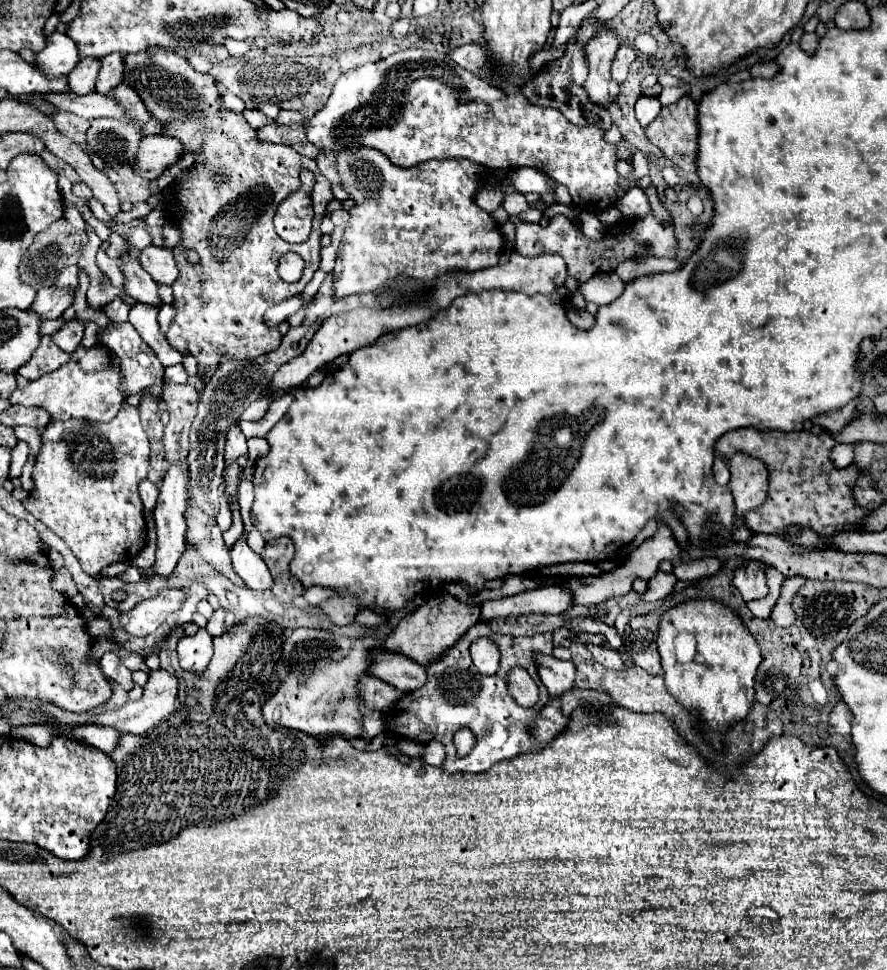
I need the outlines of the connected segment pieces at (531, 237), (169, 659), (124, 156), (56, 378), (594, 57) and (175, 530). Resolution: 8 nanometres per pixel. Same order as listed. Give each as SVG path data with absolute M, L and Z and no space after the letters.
M651 184L649 188L645 188L645 194L651 202L651 214L641 218L641 220L631 220L631 222L619 222L617 226L621 228L619 234L611 234L605 232L605 240L601 242L593 242L589 238L583 236L583 232L571 224L569 218L565 216L555 216L547 228L533 224L533 222L525 222L521 220L517 214L509 216L509 222L515 224L517 230L517 240L515 240L515 250L521 256L537 256L543 252L555 252L561 254L563 260L567 262L567 270L569 276L573 276L577 282L583 282L587 278L591 278L597 272L609 272L615 270L615 266L619 262L625 262L629 258L633 258L637 252L643 250L645 244L651 246L651 254L653 256L663 256L663 258L675 258L677 256L677 240L673 236L673 226L661 226L663 220L669 220L669 212L661 206L659 198L657 198L657 190Z
M181 632L171 634L171 636L169 636L169 640L167 640L167 646L161 650L159 658L161 658L161 668L163 668L163 670L167 670L167 672L171 672L171 674L175 674L175 676L179 678L179 690L181 690L181 686L183 686L183 674L191 674L191 676L195 678L195 676L201 676L203 672L186 672L179 667L177 650L175 650L179 640L181 640Z
M97 118L87 130L85 152L97 154L105 164L131 164L143 140L143 132L123 120Z
M79 344L65 366L29 382L25 388L17 388L9 400L11 404L43 406L53 420L81 418L89 422L111 422L127 398L121 390L121 378L121 366L115 352L103 344L91 348Z
M603 26L585 46L589 76L585 80L587 94L593 102L607 106L619 94L619 82L611 78L611 62L619 48L617 32L609 26Z
M177 460L171 464L171 468L167 470L161 490L159 490L159 498L153 510L153 518L155 518L155 526L157 526L157 556L155 556L155 564L153 564L153 572L161 574L161 576L169 576L177 564L177 560L181 558L183 550L185 550L185 518L183 512L187 508L187 466L185 462Z

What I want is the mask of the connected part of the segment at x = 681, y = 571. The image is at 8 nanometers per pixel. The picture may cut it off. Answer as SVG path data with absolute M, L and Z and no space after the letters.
M714 557L701 558L674 567L673 573L678 580L695 581L715 574L721 568L721 560Z

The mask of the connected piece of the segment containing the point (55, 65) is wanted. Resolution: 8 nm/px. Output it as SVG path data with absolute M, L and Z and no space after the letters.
M55 30L47 36L47 46L43 52L37 54L35 64L41 70L47 70L51 78L57 78L59 74L69 74L79 64L79 60L79 48L75 46L75 40Z

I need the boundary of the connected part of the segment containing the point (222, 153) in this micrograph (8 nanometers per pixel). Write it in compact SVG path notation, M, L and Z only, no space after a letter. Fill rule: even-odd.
M157 50L155 54L127 54L127 56L125 56L125 62L127 62L127 74L125 74L125 80L123 80L123 82L135 86L135 90L137 90L139 96L143 98L143 102L145 102L149 114L151 114L155 120L159 120L161 124L165 124L165 134L179 138L179 140L183 142L183 146L185 146L185 152L195 152L195 154L197 154L197 156L195 156L195 164L193 164L193 172L191 172L191 176L189 176L189 180L183 182L183 184L177 188L177 192L173 192L173 204L177 204L179 208L183 208L183 210L189 212L189 214L185 214L183 222L179 224L181 234L183 234L183 240L181 240L181 244L173 250L173 254L175 254L177 260L185 258L185 262L187 262L187 252L189 252L189 250L195 250L197 256L199 256L199 264L189 264L189 262L187 262L187 264L177 264L177 266L179 266L179 278L173 282L173 294L177 296L177 300L181 302L181 306L187 310L187 316L185 316L185 318L183 318L183 316L175 316L175 318L173 318L171 330L167 332L167 340L169 340L169 344L171 344L173 348L177 348L181 354L185 354L185 352L193 354L193 356L197 358L197 364L203 366L203 370L207 370L207 380L209 380L211 374L213 374L213 370L217 370L217 364L219 364L221 354L231 356L231 358L237 358L237 360L255 360L257 356L267 354L267 352L271 352L271 350L275 350L275 348L279 346L281 334L279 334L277 328L271 330L271 328L265 324L263 314L265 314L271 306L275 306L275 304L279 304L279 302L291 298L291 296L295 296L297 292L301 292L301 288L305 288L305 284L311 280L313 272L319 268L319 262L321 262L321 254L319 254L319 252L321 252L321 230L319 230L319 226L321 226L323 216L327 214L327 204L329 204L331 200L335 200L335 196L333 196L333 184L319 172L317 162L315 162L313 158L307 158L307 156L299 154L297 150L293 150L293 148L289 148L289 146L283 146L283 144L269 144L269 142L257 140L255 130L245 122L243 114L235 114L235 112L229 112L229 110L221 110L221 106L219 106L219 90L217 90L217 86L215 86L213 76L201 74L201 72L193 70L193 66L191 66L183 56L179 56L179 54L175 54L175 52L169 52L169 50ZM301 168L309 168L309 170L315 174L315 186L313 186L313 192L311 192L313 212L315 212L313 232L311 232L311 236L309 236L309 240L307 240L305 244L289 244L289 242L285 242L285 240L281 240L281 238L277 236L277 232L275 232L275 228L273 228L273 216L275 216L277 206L279 206L289 194L293 194L293 192L297 192L297 190L301 188L301 180L299 180L299 170L301 170ZM287 252L297 252L297 254L305 260L305 270L303 270L301 280L299 280L297 284L285 282L285 280L279 276L279 272L277 272L279 258L281 258L283 254L287 254Z

